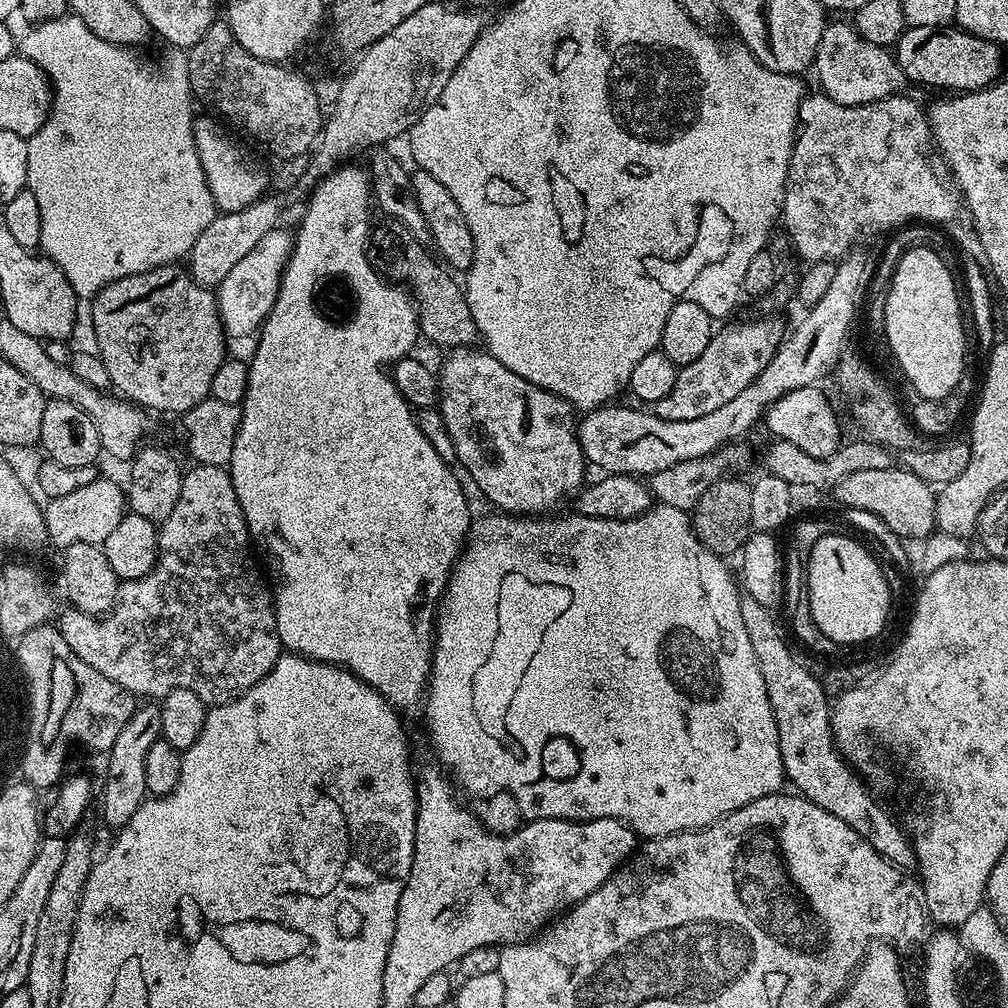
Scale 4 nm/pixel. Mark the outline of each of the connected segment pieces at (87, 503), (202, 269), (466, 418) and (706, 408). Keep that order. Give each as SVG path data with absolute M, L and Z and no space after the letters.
M97 478L90 482L90 486L78 486L70 494L62 498L48 500L43 505L45 528L48 539L52 544L57 544L57 549L63 550L74 542L90 542L103 545L104 539L118 526L118 522L126 514L126 496L112 480Z
M268 194L240 211L219 213L211 220L209 226L206 226L206 230L198 234L198 242L194 242L190 253L190 261L192 260L190 275L203 288L219 287L231 267L259 247L262 238L271 235L279 227L280 212L285 210L287 204L284 195L280 194L276 197Z
M469 346L449 351L444 365L438 368L438 409L453 439L458 464L468 471L481 494L496 507L493 509L533 518L551 513L548 512L551 508L558 507L567 496L575 497L586 483L584 451L576 437L577 413L568 401L526 382L514 370L502 366L491 352L476 350Z
M763 314L757 317L757 320L733 319L728 322L733 322L733 324L728 324L725 328L717 327L713 331L710 346L702 350L701 356L694 358L694 362L683 365L677 371L674 390L670 390L666 398L658 398L654 406L656 416L666 418L670 422L690 422L690 418L702 418L702 414L711 414L712 411L718 410L718 406L723 406L725 402L738 398L738 394L742 394L742 390L746 390L746 386L750 386L750 382L754 382L754 378L762 374L762 370L766 370L770 358L774 358L774 354L786 339L786 327L784 328L783 322L780 321L782 319L775 315Z

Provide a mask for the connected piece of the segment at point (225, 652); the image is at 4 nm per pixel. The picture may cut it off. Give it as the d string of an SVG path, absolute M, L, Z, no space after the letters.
M205 464L192 466L189 472L187 469L182 475L182 490L178 493L178 503L175 504L174 510L170 510L170 518L166 518L163 524L159 525L156 537L156 565L142 578L125 580L121 583L119 590L116 591L116 604L103 619L80 612L73 607L69 607L68 612L61 611L58 616L58 619L60 618L58 627L62 638L66 638L66 646L70 646L70 650L74 650L74 654L78 654L82 662L94 666L98 674L106 674L110 682L118 682L118 686L122 686L137 698L162 698L175 688L194 690L194 694L198 694L198 698L202 698L206 706L225 704L238 698L247 688L257 684L266 674L270 674L270 670L280 661L282 655L282 645L276 625L274 592L270 584L260 577L260 572L252 561L252 552L248 549L248 544L250 545L248 524L244 520L238 494L234 494L234 482L227 467L219 468Z

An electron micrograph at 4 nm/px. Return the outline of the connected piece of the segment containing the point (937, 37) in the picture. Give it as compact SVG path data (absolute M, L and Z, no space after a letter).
M912 26L904 29L900 35L900 41L894 46L894 55L898 66L902 70L905 81L916 84L925 84L928 88L948 88L953 93L976 92L980 88L986 88L989 84L995 84L1001 79L1004 68L1004 56L1001 45L993 40L987 40L981 36L971 36L956 26Z

